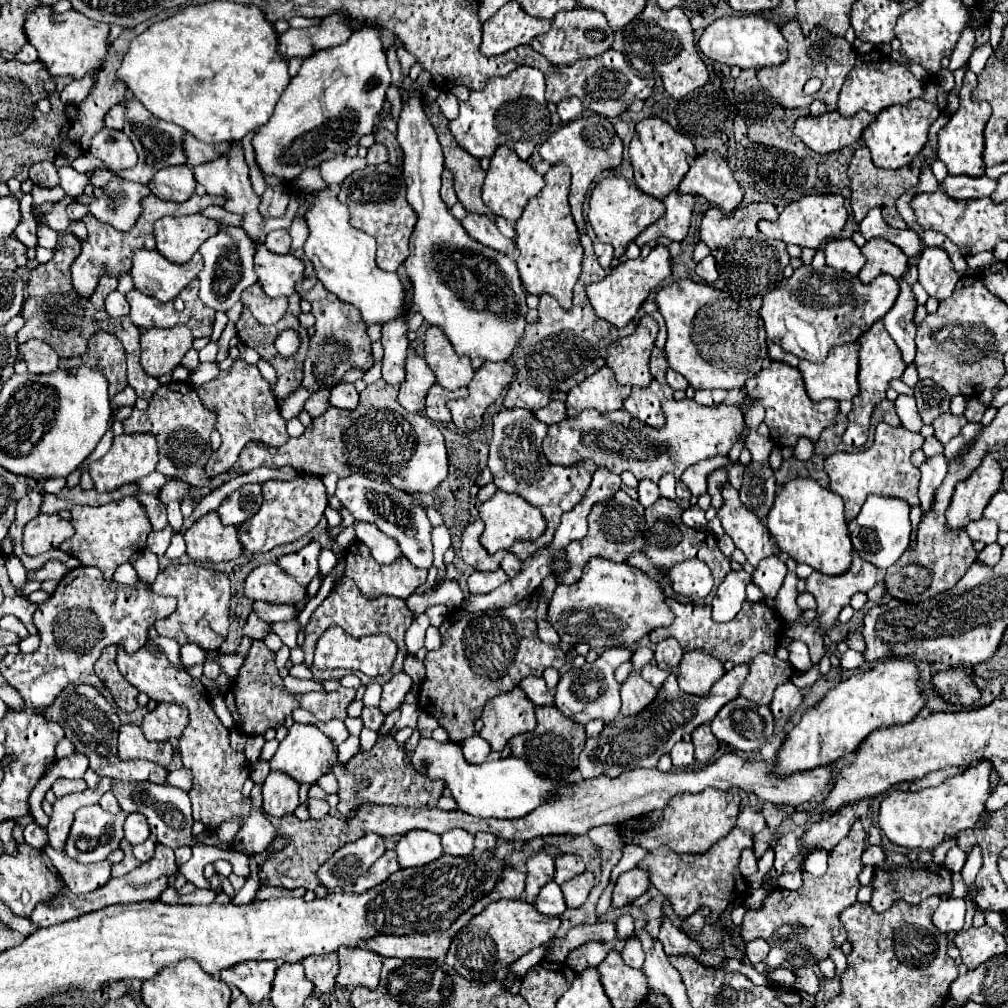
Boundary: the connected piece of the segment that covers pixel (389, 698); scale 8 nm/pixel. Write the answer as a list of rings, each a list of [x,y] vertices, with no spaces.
[[[398,672],[392,676],[392,680],[388,684],[384,684],[384,690],[382,690],[382,698],[380,698],[380,712],[382,714],[390,714],[392,710],[396,710],[404,696],[410,692],[410,686],[412,686],[412,678],[406,674],[406,672]]]

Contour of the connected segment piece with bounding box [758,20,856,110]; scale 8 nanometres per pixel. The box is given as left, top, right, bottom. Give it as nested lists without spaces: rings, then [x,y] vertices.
[[[790,20],[782,26],[782,36],[788,42],[788,62],[780,64],[780,68],[760,68],[758,80],[760,84],[772,94],[772,98],[784,106],[784,108],[800,108],[808,106],[814,96],[804,96],[802,88],[810,78],[820,78],[822,88],[818,92],[818,98],[822,98],[826,104],[832,104],[832,110],[836,110],[838,92],[848,76],[848,72],[854,68],[856,52],[850,42],[846,42],[842,36],[832,36],[826,28],[814,28],[808,36],[802,34],[802,28],[796,20]]]

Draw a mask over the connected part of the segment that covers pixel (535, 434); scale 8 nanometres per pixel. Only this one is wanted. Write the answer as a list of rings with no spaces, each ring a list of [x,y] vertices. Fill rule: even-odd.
[[[514,408],[498,412],[494,416],[494,436],[490,442],[488,468],[494,476],[494,484],[500,490],[520,494],[526,502],[542,510],[548,526],[558,528],[560,516],[572,510],[584,498],[596,466],[592,460],[568,468],[550,464],[542,454],[542,438],[546,436],[546,430],[548,426],[536,420],[530,410]]]

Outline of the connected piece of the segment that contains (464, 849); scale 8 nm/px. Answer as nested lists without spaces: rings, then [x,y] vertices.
[[[448,830],[442,834],[442,848],[450,856],[468,856],[474,848],[474,836],[464,830]]]

